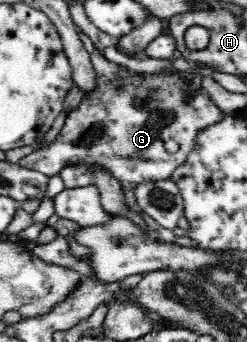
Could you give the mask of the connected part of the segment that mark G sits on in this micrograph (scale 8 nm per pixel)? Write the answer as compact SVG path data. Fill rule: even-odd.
M94 50L90 56L98 77L97 89L66 115L64 126L51 143L18 159L19 166L51 177L71 163L86 166L100 163L120 181L124 191L135 189L145 179L159 181L170 178L193 151L197 133L204 127L219 123L227 115L209 96L205 96L202 89L196 94L184 94L191 85L187 79L167 73L133 72L111 62L109 56L99 50ZM133 99L142 101L142 108L135 108ZM167 139L175 139L179 143L176 153L168 153L163 148Z

